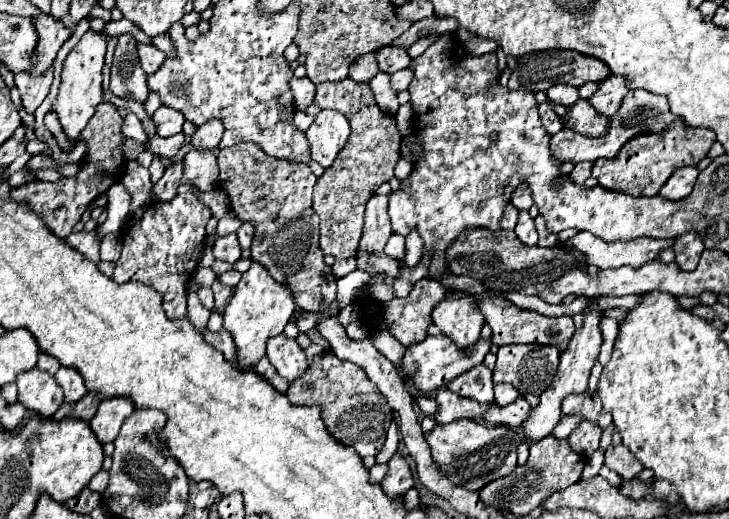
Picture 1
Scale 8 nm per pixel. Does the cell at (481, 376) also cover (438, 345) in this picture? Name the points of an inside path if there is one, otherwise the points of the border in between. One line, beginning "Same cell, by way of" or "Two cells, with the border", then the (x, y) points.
Two cells, with the border (447, 387), (452, 380), (464, 375), (464, 372), (468, 372), (468, 370), (482, 363)

